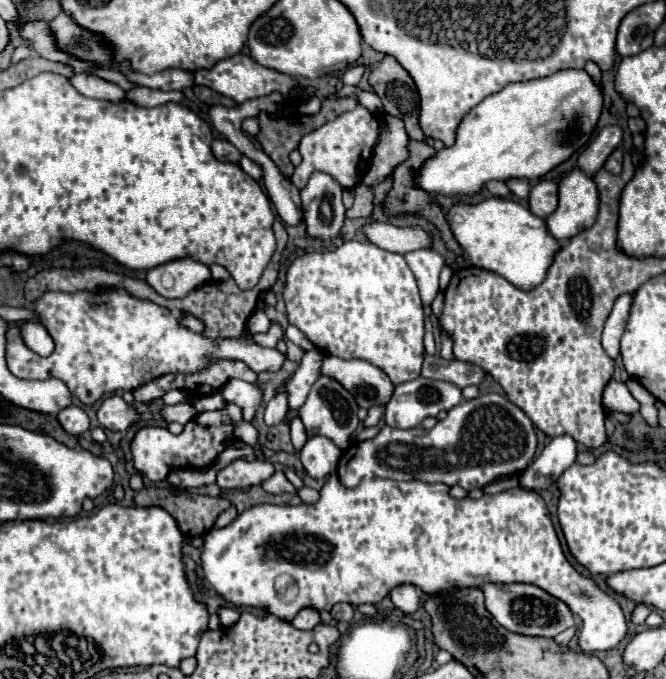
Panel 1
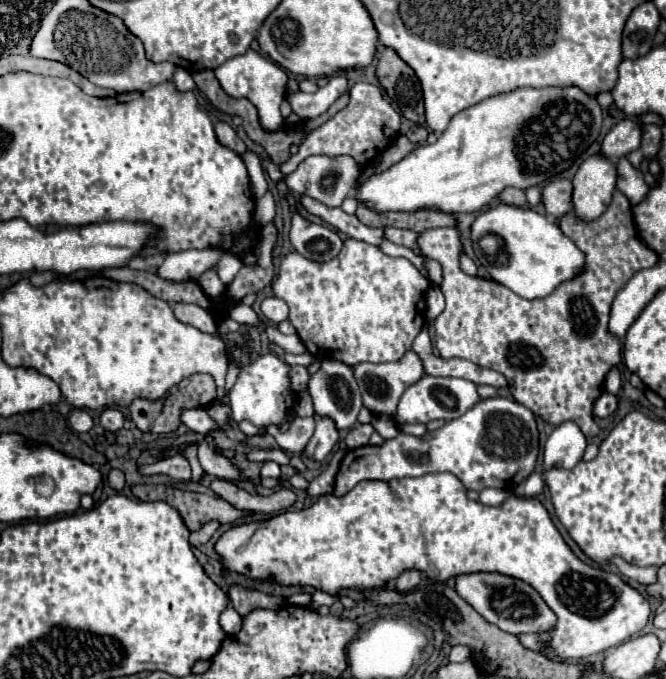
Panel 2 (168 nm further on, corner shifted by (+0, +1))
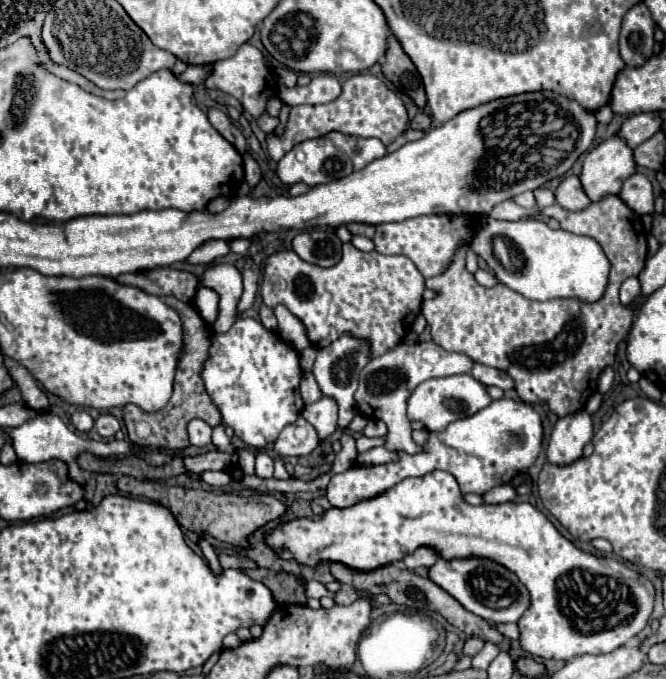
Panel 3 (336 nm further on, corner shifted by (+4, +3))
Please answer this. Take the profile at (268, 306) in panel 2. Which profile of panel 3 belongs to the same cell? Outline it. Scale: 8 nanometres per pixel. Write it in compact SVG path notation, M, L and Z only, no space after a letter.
M277 305L273 309L277 321L279 321L279 335L297 351L309 347L309 339L307 339L307 333L305 333L305 327L303 323L285 307L285 305Z

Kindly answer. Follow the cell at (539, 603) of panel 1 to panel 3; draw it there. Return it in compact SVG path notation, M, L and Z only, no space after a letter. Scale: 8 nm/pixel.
M439 559L429 569L429 579L443 587L447 593L451 593L467 611L495 625L517 623L531 605L529 591L517 579L517 575L489 559L453 559L453 561Z

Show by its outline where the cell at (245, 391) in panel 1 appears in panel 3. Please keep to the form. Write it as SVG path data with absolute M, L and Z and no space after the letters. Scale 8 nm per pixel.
M243 317L225 335L213 335L209 359L203 369L207 393L221 411L223 423L233 427L241 441L257 449L273 443L281 429L299 417L303 409L299 395L301 375L297 351L259 321Z

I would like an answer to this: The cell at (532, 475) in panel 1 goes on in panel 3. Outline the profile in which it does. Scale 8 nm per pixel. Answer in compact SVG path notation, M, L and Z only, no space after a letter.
M579 411L559 419L551 431L547 445L547 461L553 465L569 465L583 455L583 447L593 437L593 423L587 411Z

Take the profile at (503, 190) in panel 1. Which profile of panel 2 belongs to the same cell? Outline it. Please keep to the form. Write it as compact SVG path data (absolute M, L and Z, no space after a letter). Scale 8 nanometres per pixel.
M513 187L505 189L505 191L499 195L499 199L501 199L503 203L507 203L507 205L515 205L515 207L525 207L525 205L527 205L525 191L521 191L521 189L513 189Z

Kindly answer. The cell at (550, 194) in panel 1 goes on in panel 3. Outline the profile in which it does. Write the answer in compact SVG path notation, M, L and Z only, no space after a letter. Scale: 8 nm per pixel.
M569 175L567 179L563 179L559 183L559 187L555 189L555 203L569 211L581 211L587 205L591 205L591 201L587 199L587 195L581 189L579 177L575 177L575 175Z

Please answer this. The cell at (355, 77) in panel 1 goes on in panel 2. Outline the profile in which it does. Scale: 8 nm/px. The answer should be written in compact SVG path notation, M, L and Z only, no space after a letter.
M331 77L329 83L321 89L317 89L315 93L303 93L303 91L295 91L289 93L287 101L291 103L291 109L301 117L301 119L311 119L317 117L321 113L325 113L337 97L343 95L343 91L347 91L347 79L345 77Z

